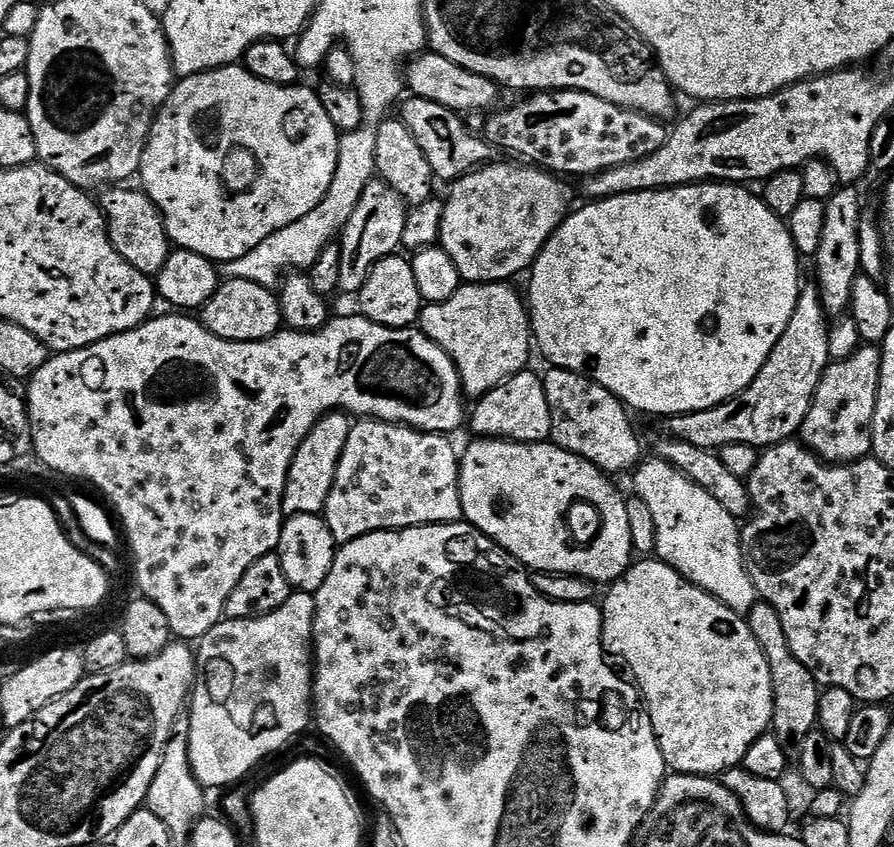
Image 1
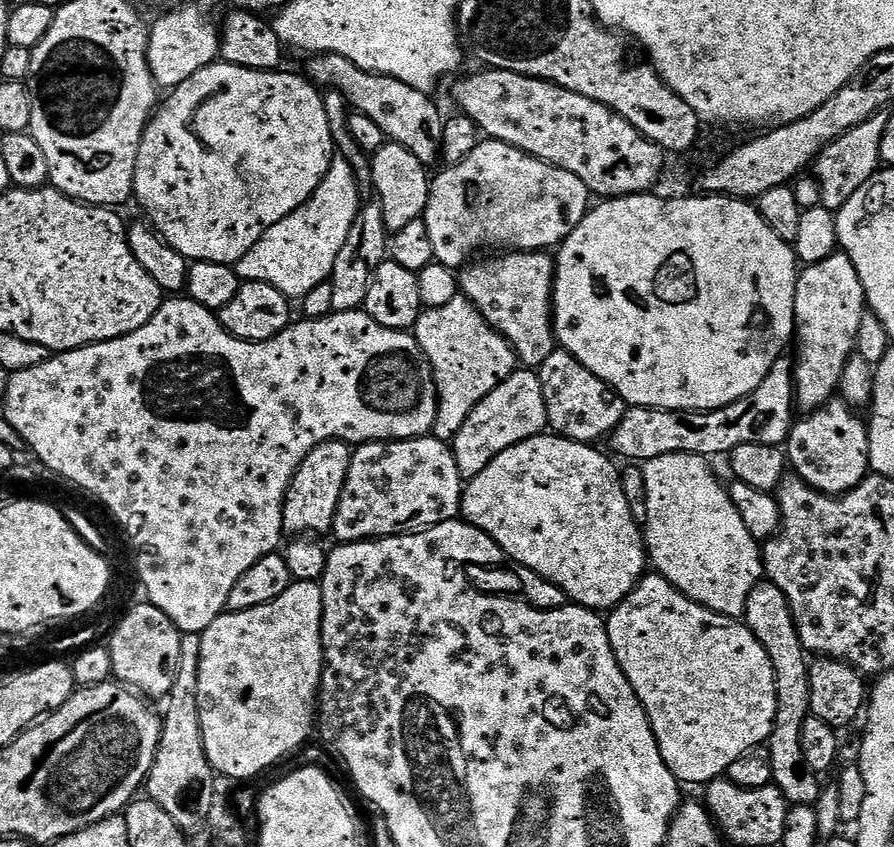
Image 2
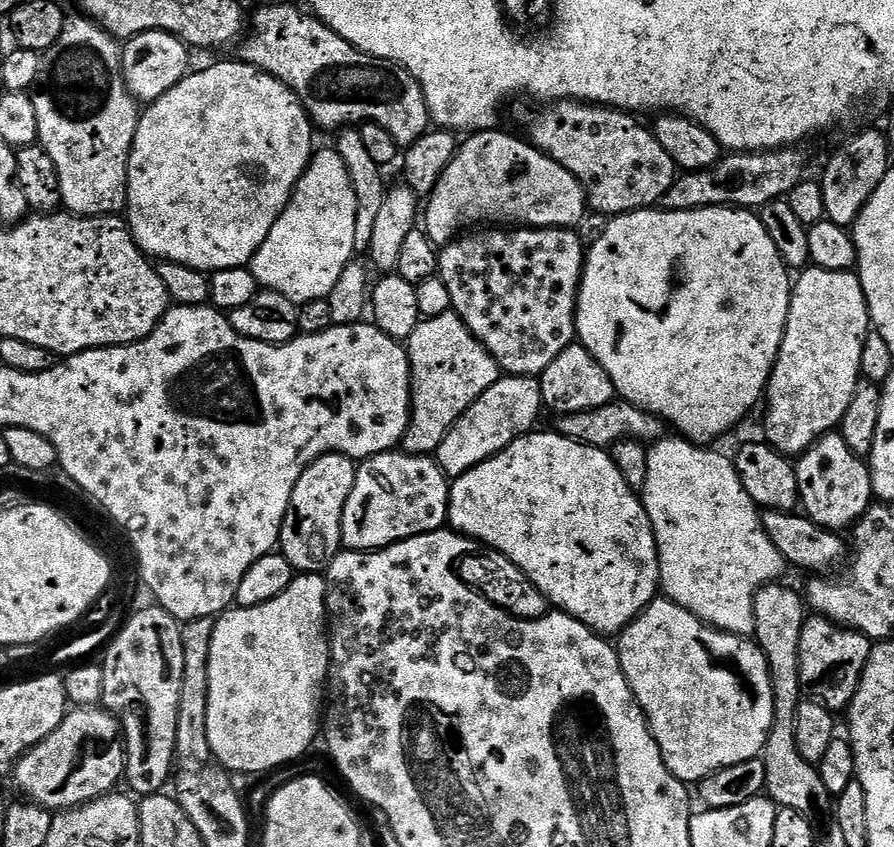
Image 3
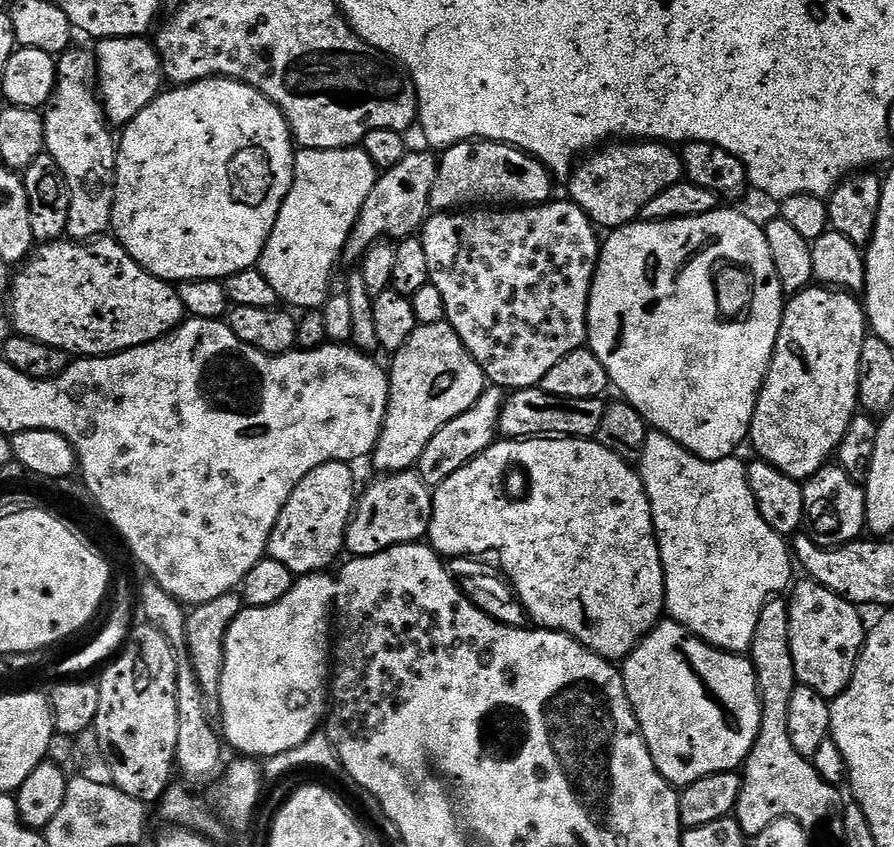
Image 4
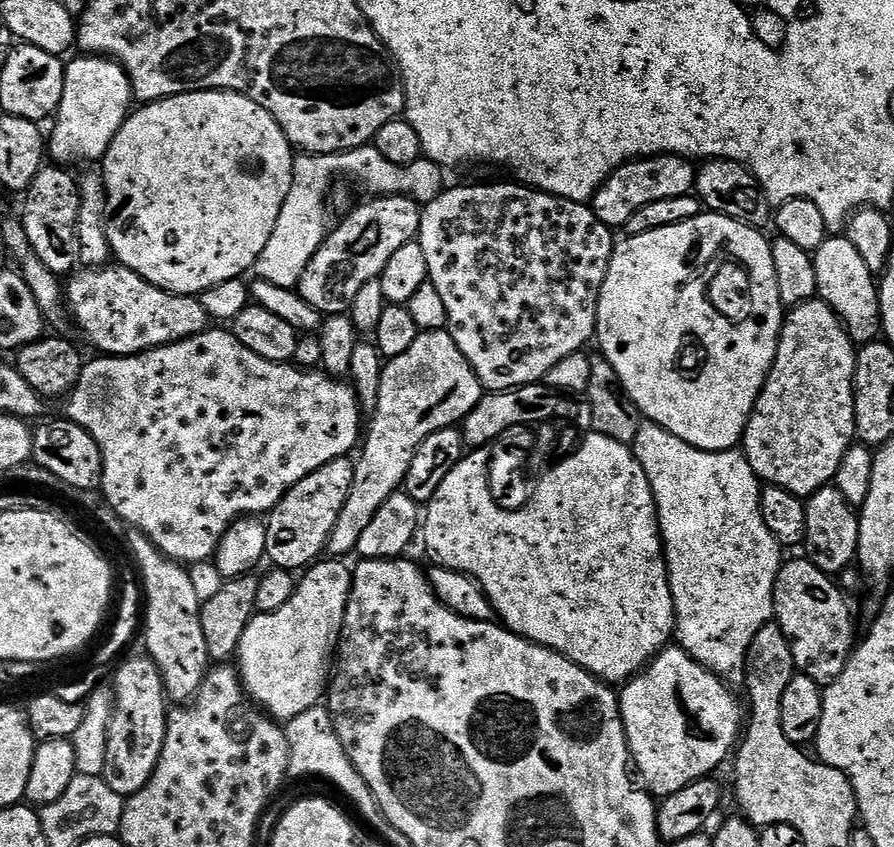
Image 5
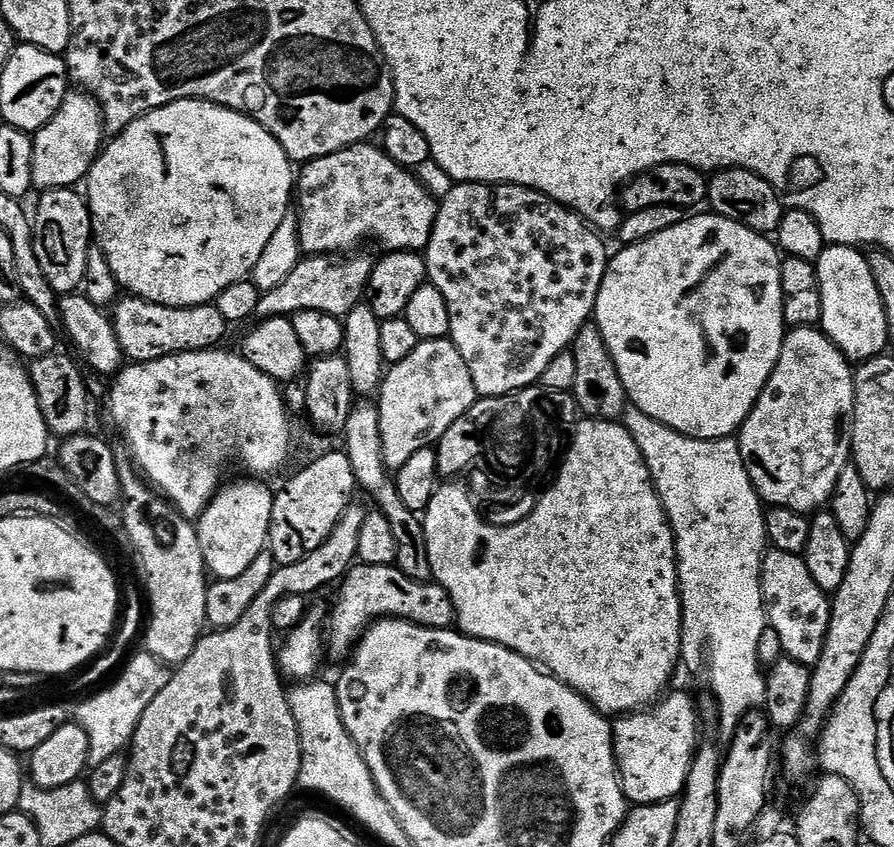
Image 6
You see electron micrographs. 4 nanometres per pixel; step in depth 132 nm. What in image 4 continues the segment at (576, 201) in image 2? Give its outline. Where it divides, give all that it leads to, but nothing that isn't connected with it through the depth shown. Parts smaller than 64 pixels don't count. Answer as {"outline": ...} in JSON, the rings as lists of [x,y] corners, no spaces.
{"outline":[[[467,140],[443,149],[436,165],[429,209],[433,213],[464,210],[469,206],[531,206],[553,199],[554,177],[529,152],[493,140]]]}

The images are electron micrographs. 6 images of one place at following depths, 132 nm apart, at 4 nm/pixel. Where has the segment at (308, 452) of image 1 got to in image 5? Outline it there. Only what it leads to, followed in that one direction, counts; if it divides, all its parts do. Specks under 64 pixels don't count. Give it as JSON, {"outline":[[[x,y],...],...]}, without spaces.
{"outline":[[[348,462],[327,464],[305,480],[300,480],[277,502],[275,508],[267,513],[264,550],[267,559],[272,559],[277,569],[307,569],[325,551],[328,534],[336,520],[338,498],[343,497],[346,492],[345,485],[340,485],[340,480],[347,481],[354,471],[351,463],[344,463]]]}

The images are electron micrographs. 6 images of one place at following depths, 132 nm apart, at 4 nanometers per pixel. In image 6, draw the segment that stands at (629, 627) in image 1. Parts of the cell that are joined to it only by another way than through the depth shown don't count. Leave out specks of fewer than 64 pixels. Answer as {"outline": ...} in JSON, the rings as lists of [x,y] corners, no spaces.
{"outline":[[[671,692],[655,704],[627,713],[612,724],[612,749],[616,752],[620,786],[636,806],[674,800],[683,793],[701,739],[697,701],[684,692]]]}

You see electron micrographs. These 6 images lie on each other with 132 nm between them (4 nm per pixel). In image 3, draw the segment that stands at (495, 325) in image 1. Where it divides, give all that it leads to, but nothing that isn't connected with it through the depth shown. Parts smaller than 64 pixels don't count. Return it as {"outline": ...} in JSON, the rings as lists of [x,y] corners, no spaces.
{"outline":[[[449,310],[441,316],[430,316],[421,319],[420,325],[414,329],[406,341],[408,361],[412,367],[412,417],[408,419],[408,429],[402,441],[403,451],[411,456],[432,456],[436,448],[446,438],[450,426],[468,409],[478,397],[494,382],[500,379],[502,373],[496,365],[496,359],[481,346],[470,334],[460,317]]]}

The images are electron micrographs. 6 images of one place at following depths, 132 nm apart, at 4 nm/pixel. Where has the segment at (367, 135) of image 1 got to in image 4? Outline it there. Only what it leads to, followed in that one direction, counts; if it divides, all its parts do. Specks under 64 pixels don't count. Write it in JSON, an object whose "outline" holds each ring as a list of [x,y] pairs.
{"outline":[[[300,148],[296,152],[294,162],[294,178],[286,198],[282,202],[282,210],[274,222],[274,230],[270,230],[270,238],[260,255],[258,270],[274,286],[277,297],[284,300],[293,309],[320,310],[324,301],[330,295],[328,283],[332,280],[332,271],[336,263],[342,260],[344,247],[356,225],[358,214],[368,197],[367,191],[360,189],[360,176],[356,172],[344,172],[345,149],[314,150],[313,148]]]}

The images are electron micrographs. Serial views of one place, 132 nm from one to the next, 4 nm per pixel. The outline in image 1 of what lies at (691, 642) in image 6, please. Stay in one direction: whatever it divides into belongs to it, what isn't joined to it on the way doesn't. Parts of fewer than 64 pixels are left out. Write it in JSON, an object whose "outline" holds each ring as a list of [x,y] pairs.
{"outline":[[[659,458],[651,459],[645,459],[635,469],[634,492],[643,498],[646,506],[650,506],[653,514],[656,531],[655,555],[669,564],[679,576],[706,590],[730,610],[747,617],[748,611],[758,602],[756,587],[748,571],[741,571],[740,576],[716,576],[716,571],[720,568],[720,556],[745,555],[742,528],[737,517],[726,514],[718,498],[706,494],[702,486],[686,478],[686,474],[682,474],[670,462]]]}

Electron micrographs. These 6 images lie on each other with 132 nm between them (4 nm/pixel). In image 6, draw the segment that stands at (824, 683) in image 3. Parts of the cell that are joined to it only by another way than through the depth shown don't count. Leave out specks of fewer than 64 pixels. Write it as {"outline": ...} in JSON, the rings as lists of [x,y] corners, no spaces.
{"outline":[[[775,550],[764,553],[760,585],[764,595],[764,612],[768,615],[768,626],[778,634],[781,653],[799,664],[815,666],[822,654],[832,617],[829,593],[823,592],[818,582],[810,578],[810,570],[803,556]]]}

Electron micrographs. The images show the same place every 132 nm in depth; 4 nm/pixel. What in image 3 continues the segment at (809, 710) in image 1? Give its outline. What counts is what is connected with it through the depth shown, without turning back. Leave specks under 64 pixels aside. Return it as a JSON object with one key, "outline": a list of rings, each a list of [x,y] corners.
{"outline":[[[777,582],[774,584],[764,584],[758,591],[756,591],[756,597],[754,598],[754,622],[756,623],[756,634],[754,637],[755,643],[760,645],[762,654],[766,658],[768,663],[768,669],[770,670],[770,678],[772,679],[772,689],[774,690],[774,722],[772,723],[772,729],[768,735],[768,741],[764,747],[762,753],[762,759],[766,766],[766,784],[764,786],[764,792],[769,800],[773,800],[780,808],[789,808],[795,812],[801,812],[803,816],[809,818],[816,818],[816,815],[823,810],[824,807],[829,807],[830,795],[826,790],[826,786],[823,785],[822,778],[819,776],[819,770],[817,765],[806,762],[806,758],[802,758],[802,754],[798,754],[798,746],[796,745],[796,708],[802,703],[802,693],[800,690],[800,655],[798,654],[798,642],[800,641],[800,635],[802,634],[802,626],[806,619],[806,604],[800,596],[792,588],[787,588],[784,582]]]}

